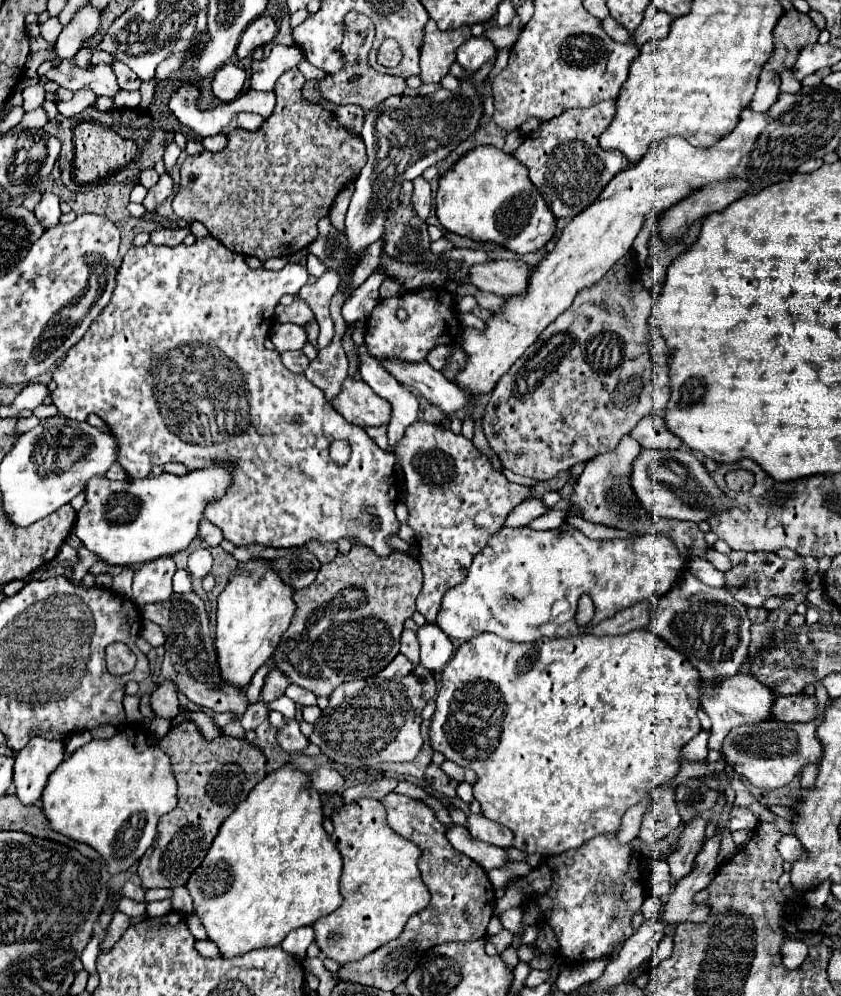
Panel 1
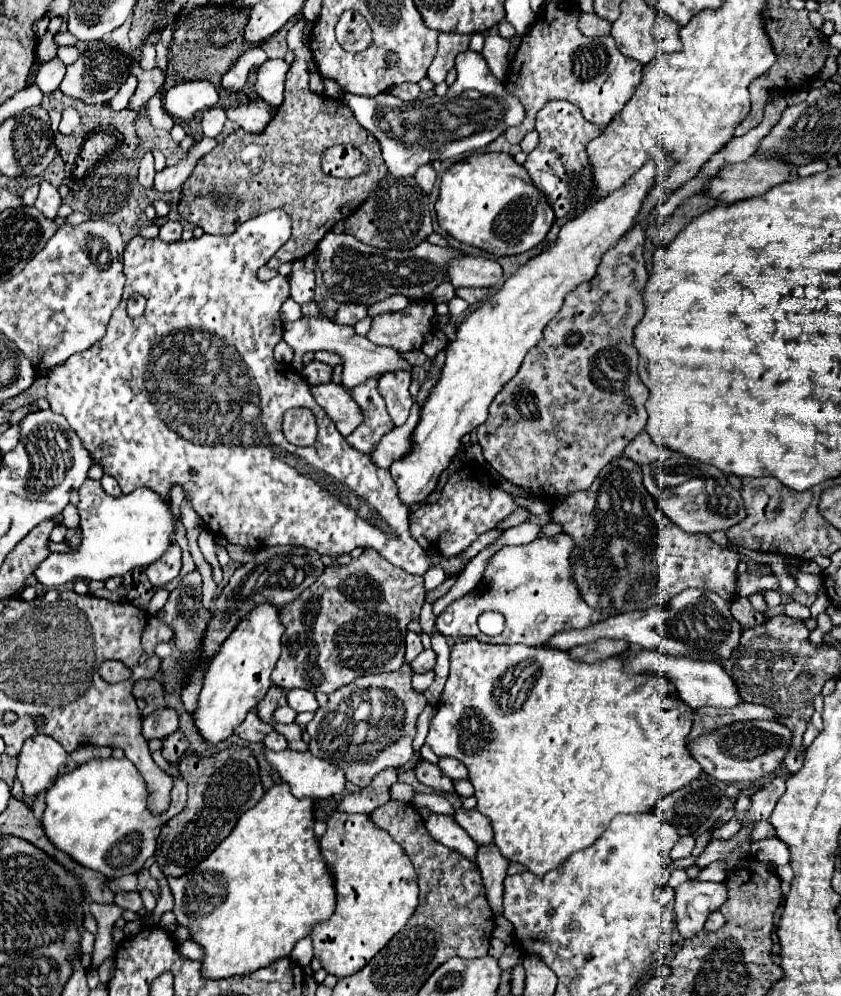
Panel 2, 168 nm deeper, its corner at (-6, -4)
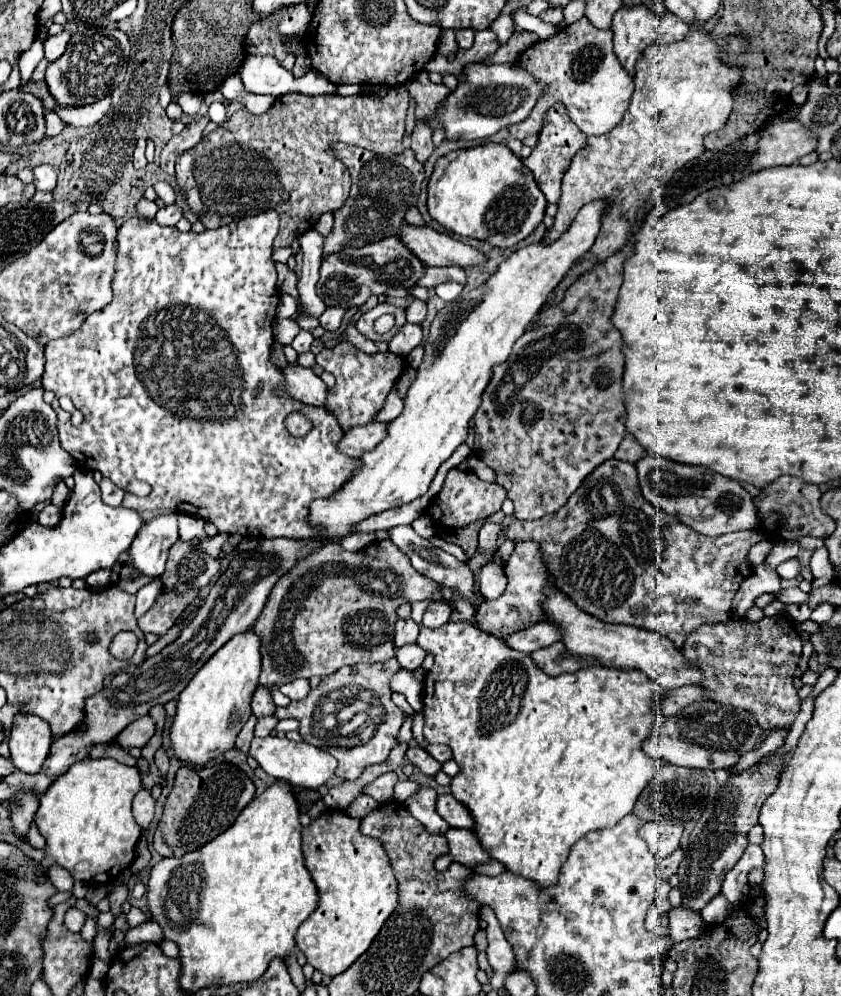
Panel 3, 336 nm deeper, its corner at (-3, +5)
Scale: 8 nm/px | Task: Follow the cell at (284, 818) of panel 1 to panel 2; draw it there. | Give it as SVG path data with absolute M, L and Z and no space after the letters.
M275 783L261 803L237 821L233 835L209 859L201 861L189 875L167 879L175 899L171 911L177 925L187 927L191 939L205 951L205 959L201 959L203 979L241 977L281 957L289 957L295 943L307 937L315 923L333 915L337 903L335 887L313 835L313 823L313 801L295 799L287 783Z

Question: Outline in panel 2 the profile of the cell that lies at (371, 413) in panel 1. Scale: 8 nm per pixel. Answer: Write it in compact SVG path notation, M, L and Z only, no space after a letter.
M323 383L311 386L311 392L319 407L323 407L323 411L335 421L343 437L347 437L363 421L363 415L357 409L357 403L349 399L351 397L349 391L345 391L341 385Z

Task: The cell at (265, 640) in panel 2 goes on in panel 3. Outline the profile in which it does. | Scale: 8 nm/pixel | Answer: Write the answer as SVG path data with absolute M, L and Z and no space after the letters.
M252 628L234 636L210 658L210 662L206 662L206 666L202 666L202 670L198 670L178 696L170 738L174 756L188 762L192 768L202 768L208 760L234 746L236 734L242 730L252 712L250 702L258 688L258 676L262 670L260 646L260 636Z

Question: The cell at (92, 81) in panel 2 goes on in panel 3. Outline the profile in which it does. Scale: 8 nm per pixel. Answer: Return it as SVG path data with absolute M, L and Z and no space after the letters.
M82 28L70 42L66 52L48 66L46 84L58 106L84 106L108 96L126 76L130 56L130 40L118 28Z

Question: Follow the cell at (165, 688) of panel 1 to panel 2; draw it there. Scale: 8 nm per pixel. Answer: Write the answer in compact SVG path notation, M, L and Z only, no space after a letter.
M159 709L153 715L143 719L141 731L143 731L143 737L147 741L165 739L167 735L177 731L177 725L179 725L179 717L177 717L177 713L173 709Z

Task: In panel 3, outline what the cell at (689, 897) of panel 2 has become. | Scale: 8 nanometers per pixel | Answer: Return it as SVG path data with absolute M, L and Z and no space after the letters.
M682 904L678 908L670 910L668 920L670 920L668 936L674 942L682 942L682 940L700 936L702 930L704 930L704 926L706 926L698 912L694 912L694 910L690 910L688 906L682 906Z

